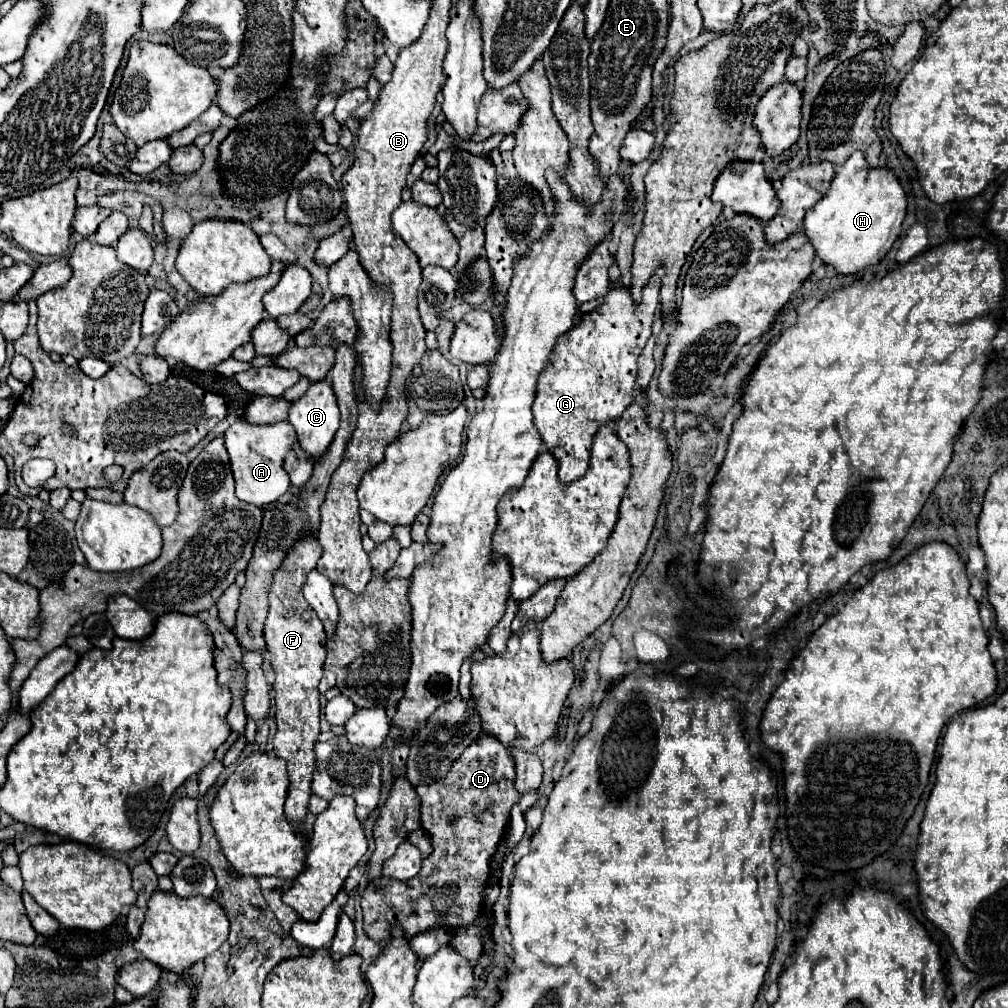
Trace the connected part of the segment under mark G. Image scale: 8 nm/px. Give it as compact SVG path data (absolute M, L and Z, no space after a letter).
M660 266L654 276L650 276L640 302L634 302L628 292L628 282L612 282L610 292L600 304L584 314L578 326L572 326L556 340L550 360L538 376L536 400L532 406L534 424L546 448L558 460L558 476L562 482L584 476L594 434L602 424L612 424L634 400L636 360L652 336L652 324L660 310L660 282L664 274Z

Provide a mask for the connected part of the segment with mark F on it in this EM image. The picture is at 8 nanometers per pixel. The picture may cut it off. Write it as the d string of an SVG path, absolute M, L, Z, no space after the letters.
M306 532L296 544L290 548L282 564L274 570L274 580L268 590L268 616L264 622L264 640L266 650L270 654L270 664L276 672L274 680L274 702L276 702L276 736L274 736L274 752L278 758L288 762L290 788L286 798L286 818L296 826L296 830L306 832L304 818L308 814L308 798L312 796L312 772L314 772L314 744L320 734L320 694L318 682L322 678L322 666L326 658L324 648L324 628L314 610L302 596L302 584L310 570L316 568L316 562L322 554L322 546L316 536Z

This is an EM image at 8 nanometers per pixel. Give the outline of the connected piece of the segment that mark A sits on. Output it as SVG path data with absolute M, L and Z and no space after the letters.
M248 422L232 424L224 434L224 446L236 480L236 496L244 502L264 506L286 494L290 490L290 478L284 470L284 456L294 442L296 432L290 422L276 422L270 426L254 426Z

